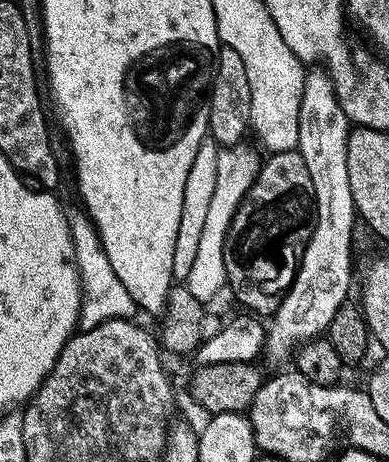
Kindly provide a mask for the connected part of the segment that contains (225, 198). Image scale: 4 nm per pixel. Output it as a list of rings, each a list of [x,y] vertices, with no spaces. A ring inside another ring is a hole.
[[[247,141],[235,143],[231,147],[220,148],[218,153],[216,188],[213,189],[212,203],[208,206],[208,216],[201,231],[196,260],[193,261],[190,275],[186,280],[193,297],[205,305],[210,304],[210,301],[226,288],[225,237],[228,235],[229,225],[240,207],[240,201],[243,200],[249,188],[252,187],[263,160],[258,148],[254,144],[249,145],[249,143]]]

